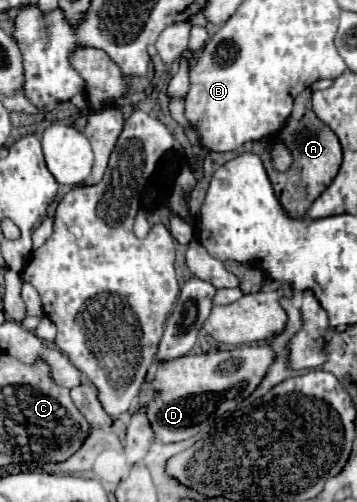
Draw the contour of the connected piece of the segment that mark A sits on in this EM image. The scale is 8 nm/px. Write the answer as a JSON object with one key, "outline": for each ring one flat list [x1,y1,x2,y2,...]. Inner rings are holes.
{"outline":[[303,91,295,99,293,113,287,119,287,123,283,125,283,131,279,131,275,137,253,141,251,143,251,151,261,157,263,165,267,169,267,175,269,175,269,179,273,183,275,195,277,195,277,199,281,201,281,205,285,207,285,211,291,217,303,217,305,215,305,211,309,209,309,205,331,185,331,179,337,175,339,165,341,165,341,145,339,145,339,139,311,111,311,91],[277,141,283,141,285,147,289,151,293,151,293,167,289,167,285,173,277,171,273,167,271,149,273,149,273,143,277,143]]}

